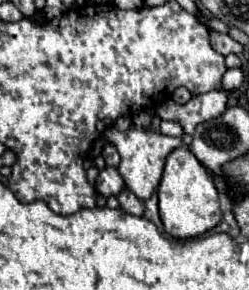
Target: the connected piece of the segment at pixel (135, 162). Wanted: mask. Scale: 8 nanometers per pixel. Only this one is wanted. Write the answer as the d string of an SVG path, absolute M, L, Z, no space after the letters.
M107 128L103 132L103 136L111 140L111 144L117 148L117 152L121 156L119 174L123 176L125 188L131 188L131 192L135 192L135 196L139 196L139 200L143 200L143 202L149 200L151 194L157 190L157 186L161 182L165 158L169 156L169 152L183 144L181 138L157 134L153 130L135 130L135 128L125 130L125 132L119 132L117 128Z

